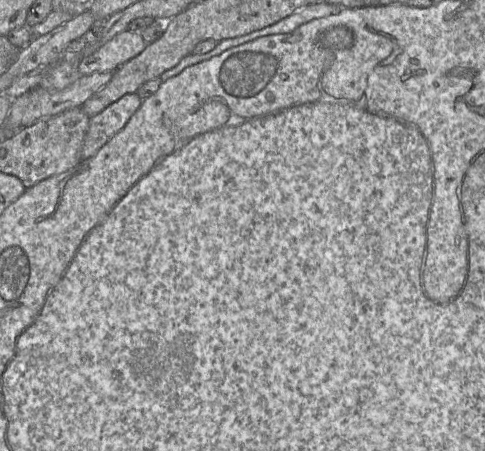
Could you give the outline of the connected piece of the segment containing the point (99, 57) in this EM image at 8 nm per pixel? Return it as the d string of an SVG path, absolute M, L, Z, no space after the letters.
M127 29L114 36L93 54L84 57L78 65L78 70L82 75L114 72L143 52L147 45L139 32Z

